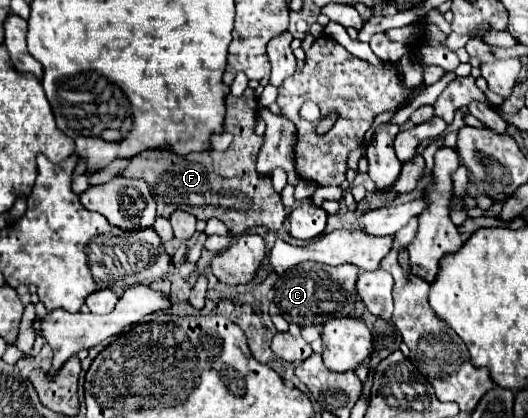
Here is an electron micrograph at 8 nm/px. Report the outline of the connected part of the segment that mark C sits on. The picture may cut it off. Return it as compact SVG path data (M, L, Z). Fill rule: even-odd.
M314 261L300 263L284 273L274 285L274 305L280 309L280 315L288 323L296 323L298 327L326 323L334 317L352 315L356 305L356 279L360 269L356 265L322 265Z

